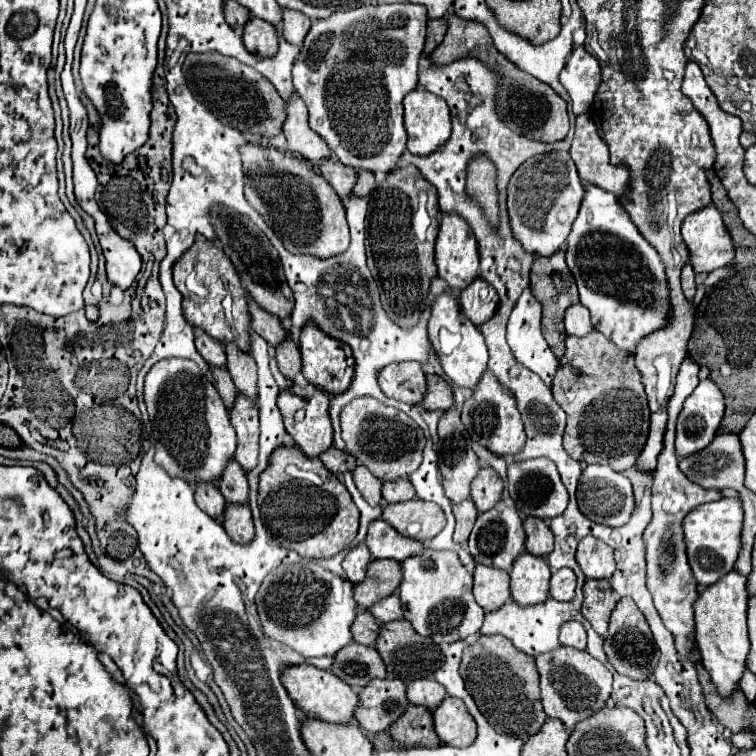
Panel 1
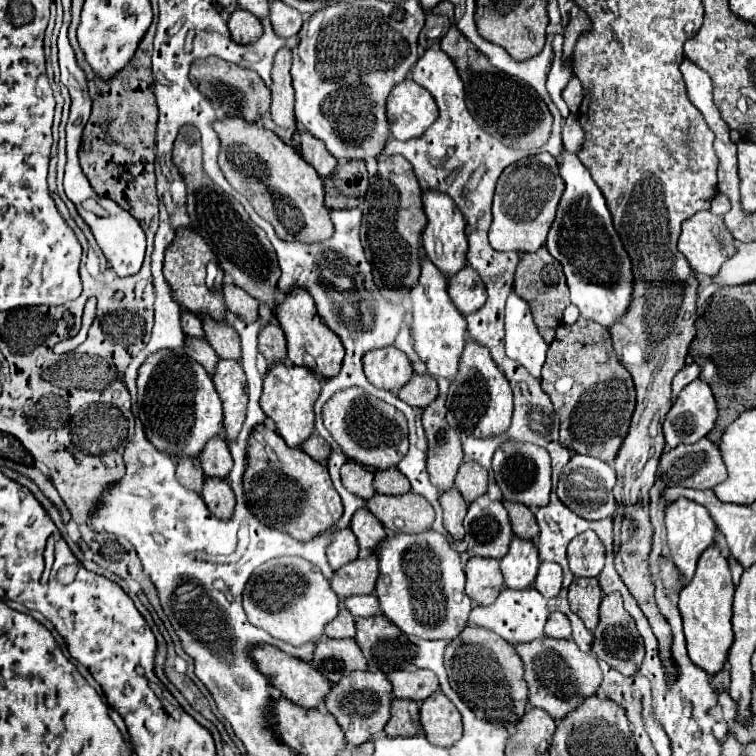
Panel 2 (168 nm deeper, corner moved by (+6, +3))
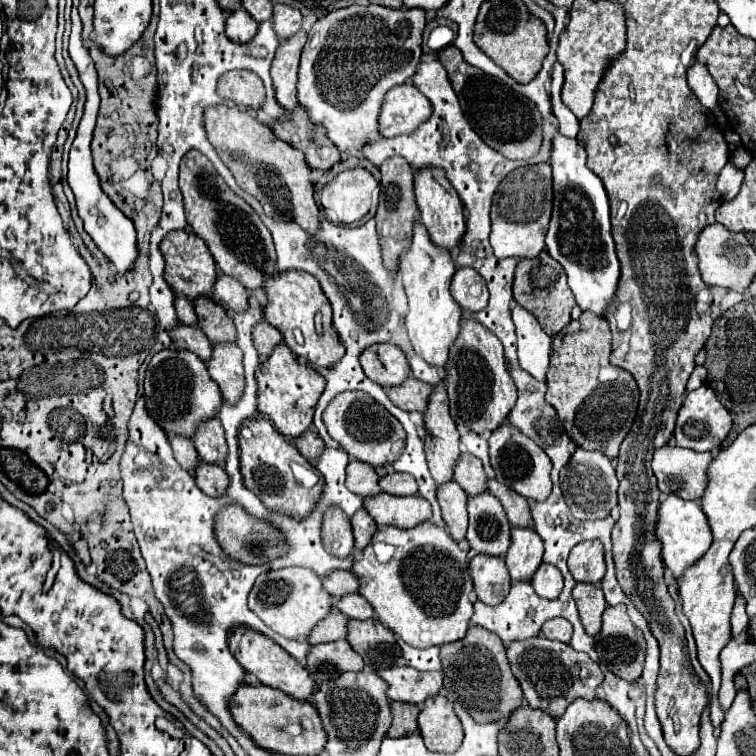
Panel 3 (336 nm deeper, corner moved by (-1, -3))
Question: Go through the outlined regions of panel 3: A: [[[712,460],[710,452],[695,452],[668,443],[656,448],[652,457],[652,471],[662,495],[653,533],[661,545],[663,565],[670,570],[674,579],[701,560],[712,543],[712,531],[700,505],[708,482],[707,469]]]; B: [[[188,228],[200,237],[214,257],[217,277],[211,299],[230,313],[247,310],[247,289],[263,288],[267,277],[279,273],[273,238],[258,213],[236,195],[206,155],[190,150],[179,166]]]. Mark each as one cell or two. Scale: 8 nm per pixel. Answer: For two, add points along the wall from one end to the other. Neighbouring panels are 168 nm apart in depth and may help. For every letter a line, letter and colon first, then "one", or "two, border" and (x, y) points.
A: two, border (662, 496), (674, 494), (684, 499), (697, 500), (699, 502)
B: two, border (218, 270), (231, 277), (235, 277), (246, 289)

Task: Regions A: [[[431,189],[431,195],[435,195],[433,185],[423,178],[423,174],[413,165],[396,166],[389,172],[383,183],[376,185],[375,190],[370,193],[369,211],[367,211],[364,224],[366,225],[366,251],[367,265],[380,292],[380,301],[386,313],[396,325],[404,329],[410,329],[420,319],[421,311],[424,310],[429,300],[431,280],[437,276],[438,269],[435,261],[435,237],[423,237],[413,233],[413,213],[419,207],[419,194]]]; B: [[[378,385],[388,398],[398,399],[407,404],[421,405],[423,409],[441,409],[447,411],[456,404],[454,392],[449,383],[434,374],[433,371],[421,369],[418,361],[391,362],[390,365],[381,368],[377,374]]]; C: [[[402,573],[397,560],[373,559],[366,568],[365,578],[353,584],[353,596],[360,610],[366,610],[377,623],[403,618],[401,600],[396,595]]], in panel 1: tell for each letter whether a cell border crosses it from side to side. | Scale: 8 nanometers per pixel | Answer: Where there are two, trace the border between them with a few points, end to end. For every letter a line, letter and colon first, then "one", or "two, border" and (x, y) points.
A: one
B: two, border (425, 371), (425, 392), (423, 398), (418, 402)
C: two, border (395, 594), (389, 594), (373, 602), (366, 610)

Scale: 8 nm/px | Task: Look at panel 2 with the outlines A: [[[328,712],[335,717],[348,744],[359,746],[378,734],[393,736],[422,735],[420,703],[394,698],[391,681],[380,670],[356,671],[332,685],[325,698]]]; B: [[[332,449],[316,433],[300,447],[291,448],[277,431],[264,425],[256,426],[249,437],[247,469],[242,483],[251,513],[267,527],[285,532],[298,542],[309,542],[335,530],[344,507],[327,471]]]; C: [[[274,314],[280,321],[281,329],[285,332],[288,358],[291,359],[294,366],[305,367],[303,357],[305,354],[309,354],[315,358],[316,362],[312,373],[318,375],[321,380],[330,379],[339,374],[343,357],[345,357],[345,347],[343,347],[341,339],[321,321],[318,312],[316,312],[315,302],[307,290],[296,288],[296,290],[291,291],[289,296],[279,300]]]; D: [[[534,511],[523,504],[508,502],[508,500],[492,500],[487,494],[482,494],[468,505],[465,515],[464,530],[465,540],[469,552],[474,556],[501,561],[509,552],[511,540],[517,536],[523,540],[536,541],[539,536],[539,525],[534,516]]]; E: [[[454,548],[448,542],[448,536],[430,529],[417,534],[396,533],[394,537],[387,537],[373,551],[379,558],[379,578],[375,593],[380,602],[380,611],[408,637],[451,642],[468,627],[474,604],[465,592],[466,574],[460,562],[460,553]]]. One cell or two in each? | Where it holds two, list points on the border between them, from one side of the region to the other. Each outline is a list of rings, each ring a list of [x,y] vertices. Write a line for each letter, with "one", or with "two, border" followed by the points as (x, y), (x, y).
A: two, border (394, 698), (390, 703), (389, 716), (383, 726), (383, 733)
B: two, border (299, 447), (313, 458), (326, 467)
C: one
D: two, border (502, 500), (510, 520), (511, 529), (515, 535)
E: one

